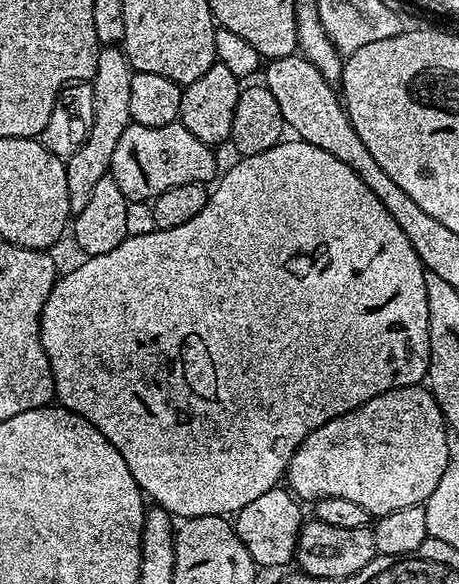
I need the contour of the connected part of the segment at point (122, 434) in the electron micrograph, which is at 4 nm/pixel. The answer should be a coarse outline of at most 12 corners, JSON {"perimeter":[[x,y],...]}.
{"perimeter":[[246,155],[58,278],[56,402],[236,516],[429,374],[339,157]]}

